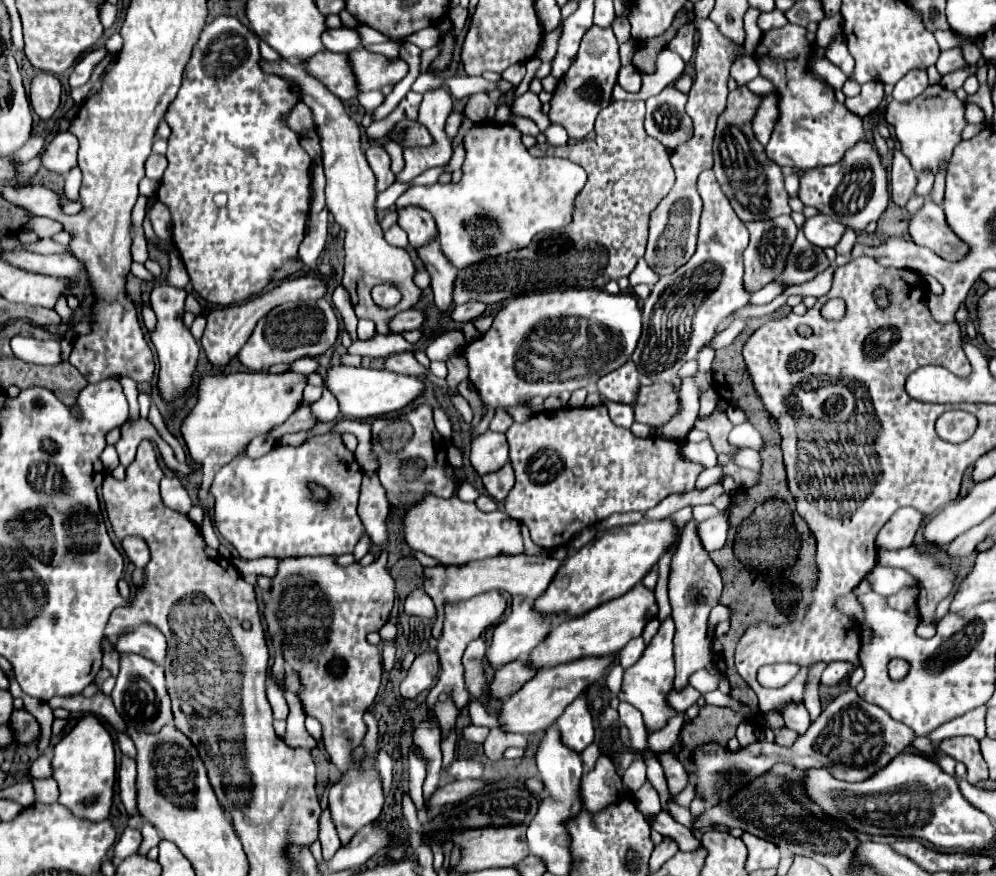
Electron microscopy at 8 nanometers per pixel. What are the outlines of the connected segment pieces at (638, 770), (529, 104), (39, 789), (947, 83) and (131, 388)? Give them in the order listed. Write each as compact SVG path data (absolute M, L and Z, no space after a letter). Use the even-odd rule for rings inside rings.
M637 758L637 760L633 760L633 762L629 764L629 768L625 770L623 784L625 784L627 792L635 794L635 792L643 786L643 782L645 782L645 780L647 780L647 776L645 776L645 762Z
M525 92L523 96L519 96L517 100L515 100L515 104L513 104L513 112L517 114L517 116L527 116L527 118L531 118L537 126L539 126L539 130L541 132L545 132L547 128L549 128L549 118L541 112L541 100L537 98L537 94L535 92Z
M53 778L33 780L33 786L35 786L37 802L43 802L43 804L55 804L55 802L57 802L57 798L59 798L59 788L57 788L57 782L55 782Z
M973 64L973 66L959 68L959 70L955 70L955 72L945 74L943 80L941 80L941 86L949 88L949 90L957 90L957 88L961 88L963 82L965 82L969 76L973 76L973 74L977 74L977 66L975 66L975 64Z
M122 377L119 379L124 394L127 398L129 405L129 417L130 420L136 420L139 416L139 404L138 404L138 389L137 383L130 377Z

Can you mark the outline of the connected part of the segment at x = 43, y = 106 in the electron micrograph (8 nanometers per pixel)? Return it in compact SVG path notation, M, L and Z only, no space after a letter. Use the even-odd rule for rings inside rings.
M39 72L31 82L31 106L41 118L51 118L61 102L61 84L49 72Z

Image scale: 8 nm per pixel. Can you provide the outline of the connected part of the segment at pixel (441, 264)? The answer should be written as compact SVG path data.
M437 238L433 244L419 248L417 252L427 266L427 272L431 274L431 288L433 288L435 304L437 304L439 312L451 312L453 284L457 280L457 268L453 268L453 264L449 264L449 260L445 260L445 256L441 254L441 248L437 244Z

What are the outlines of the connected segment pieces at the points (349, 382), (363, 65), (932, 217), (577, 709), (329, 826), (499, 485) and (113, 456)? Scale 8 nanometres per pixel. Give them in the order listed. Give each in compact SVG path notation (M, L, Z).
M333 366L327 370L325 386L339 400L339 412L345 418L377 418L389 412L403 410L415 398L425 392L425 382L415 376L405 376L389 370L353 368L353 366Z
M365 48L351 52L349 58L353 60L353 72L357 72L357 84L361 84L361 92L381 90L387 84L395 86L409 72L405 60L389 60L387 56L367 52Z
M925 200L925 206L913 216L909 234L915 244L931 248L949 262L959 262L969 254L969 246L955 236L945 220L943 208L933 200Z
M581 696L581 700L569 704L561 720L557 720L557 728L561 742L577 754L583 752L595 740L595 728L587 706L587 696Z
M325 810L321 814L321 832L319 832L319 842L323 846L323 858L329 860L333 858L333 854L339 850L341 842L339 842L339 836L333 828L333 822L329 822L329 812Z
M505 466L501 468L501 472L483 476L483 486L487 490L487 494L495 500L495 502L503 502L509 494L509 490L515 484L515 476L513 476L513 468Z
M107 445L105 450L101 454L101 460L103 460L103 466L107 472L115 470L119 466L119 458L117 458L117 450L113 448L113 445Z

